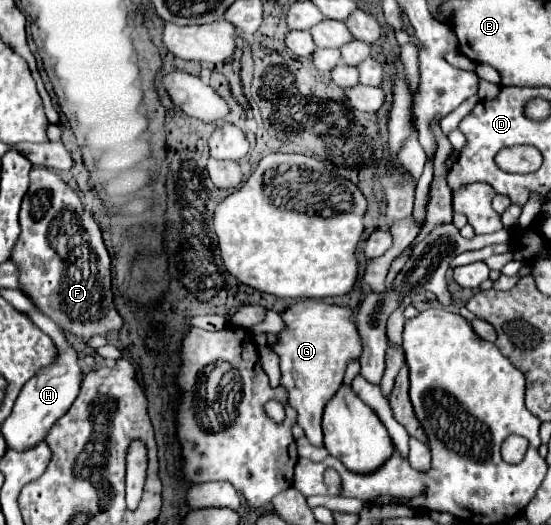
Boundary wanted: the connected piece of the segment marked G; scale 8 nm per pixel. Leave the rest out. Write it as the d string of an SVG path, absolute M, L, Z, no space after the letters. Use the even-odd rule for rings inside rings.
M313 299L297 301L279 313L285 329L277 333L277 341L271 345L271 349L277 353L281 363L281 387L287 391L287 403L297 411L297 421L307 439L317 447L323 445L323 409L341 387L349 361L359 359L363 351L353 313L355 307L327 305Z

